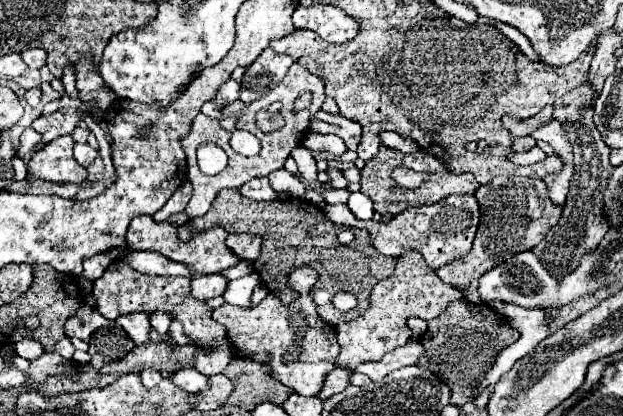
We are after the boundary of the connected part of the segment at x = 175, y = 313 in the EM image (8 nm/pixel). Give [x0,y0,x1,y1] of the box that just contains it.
[93,258,231,376]

